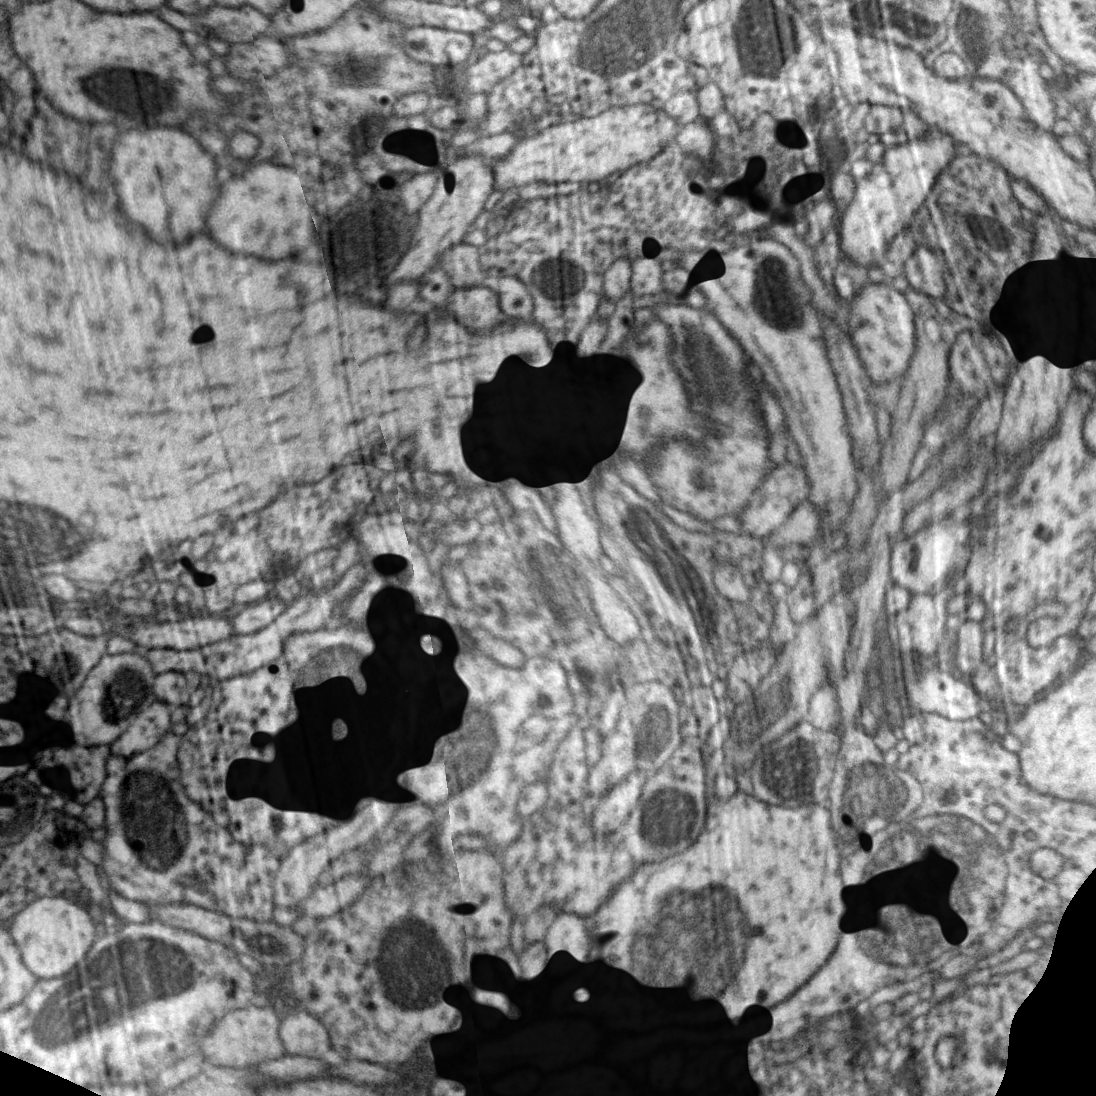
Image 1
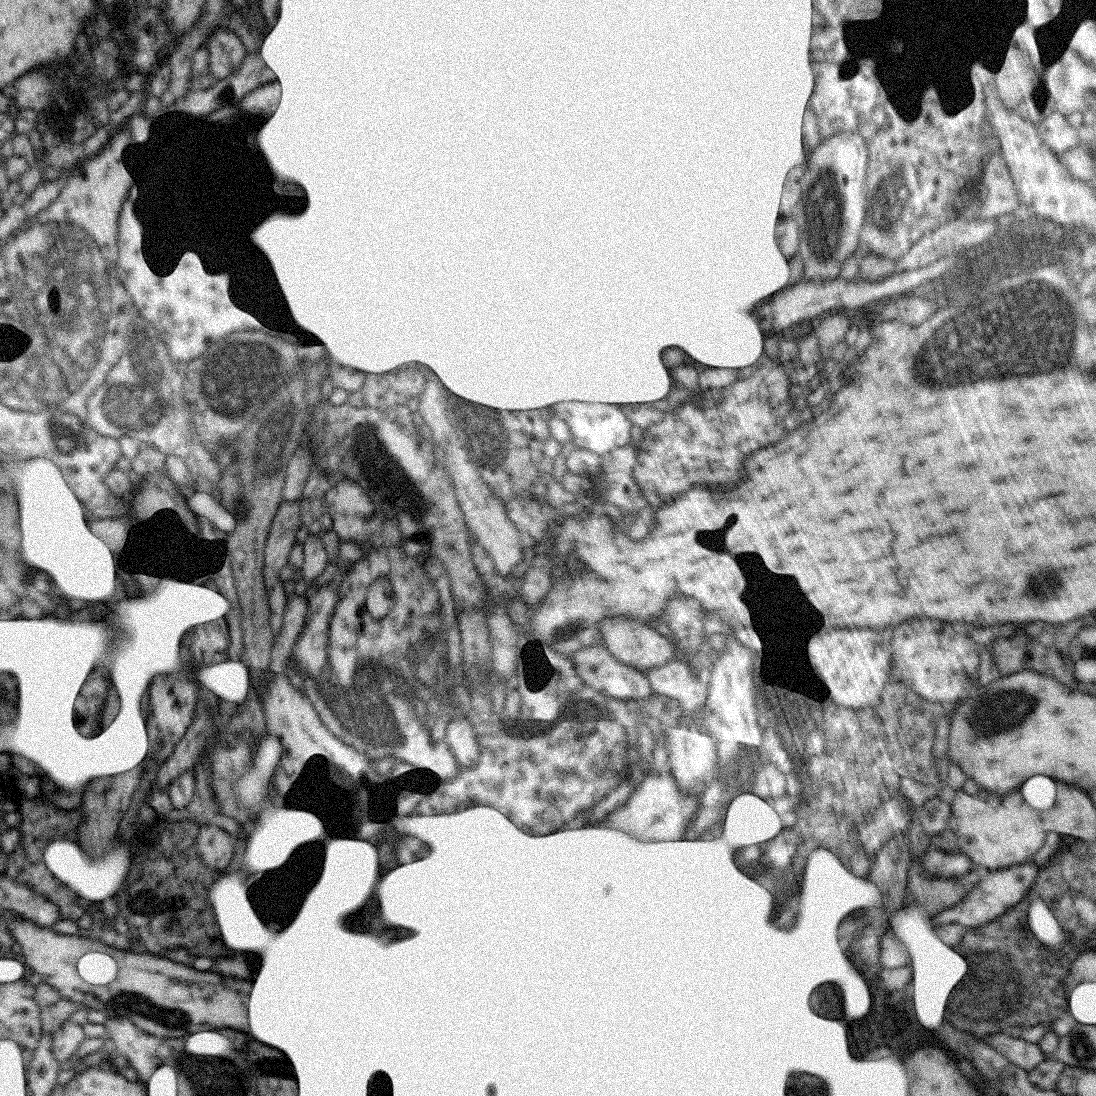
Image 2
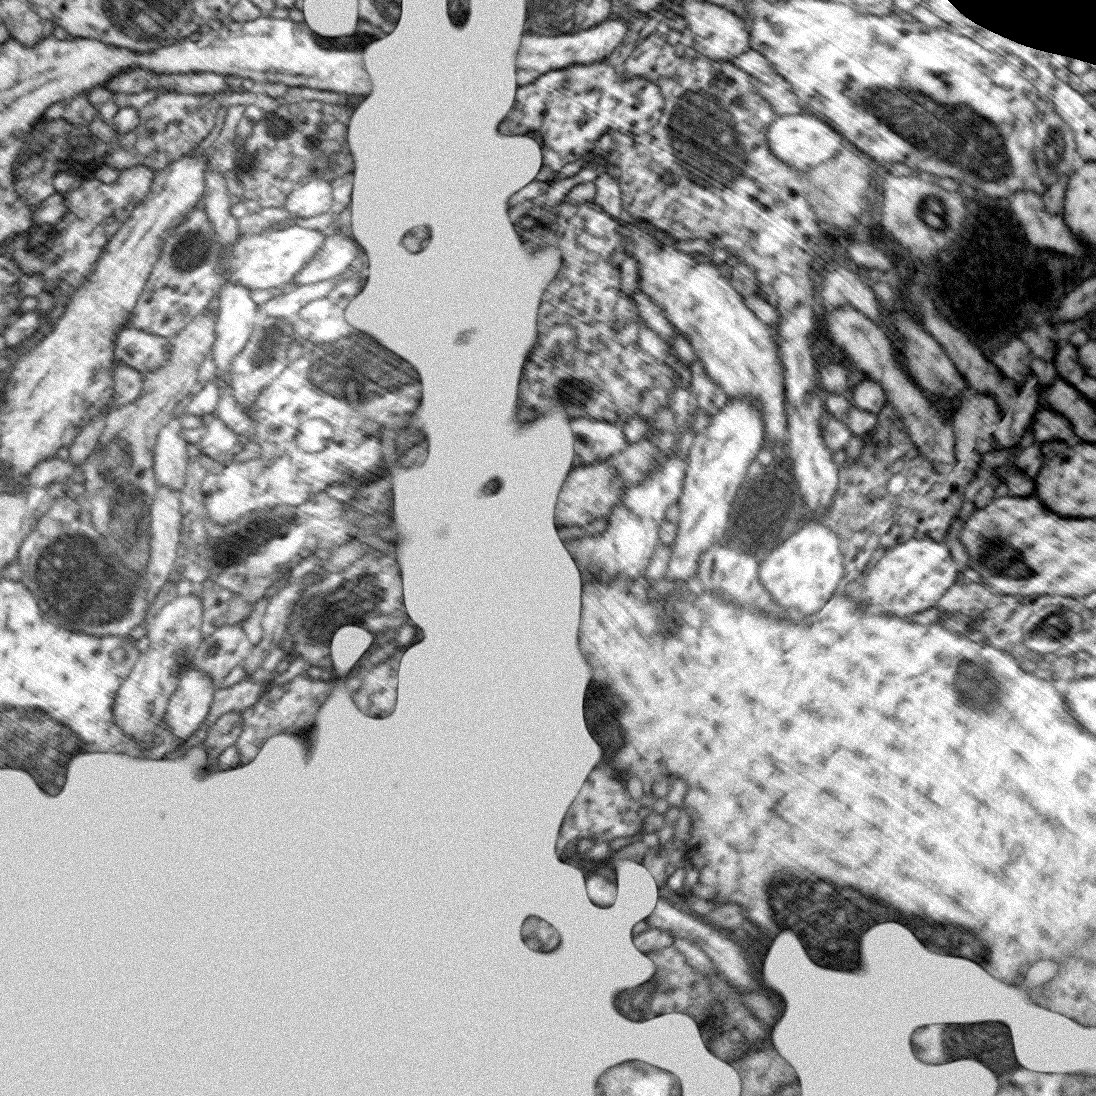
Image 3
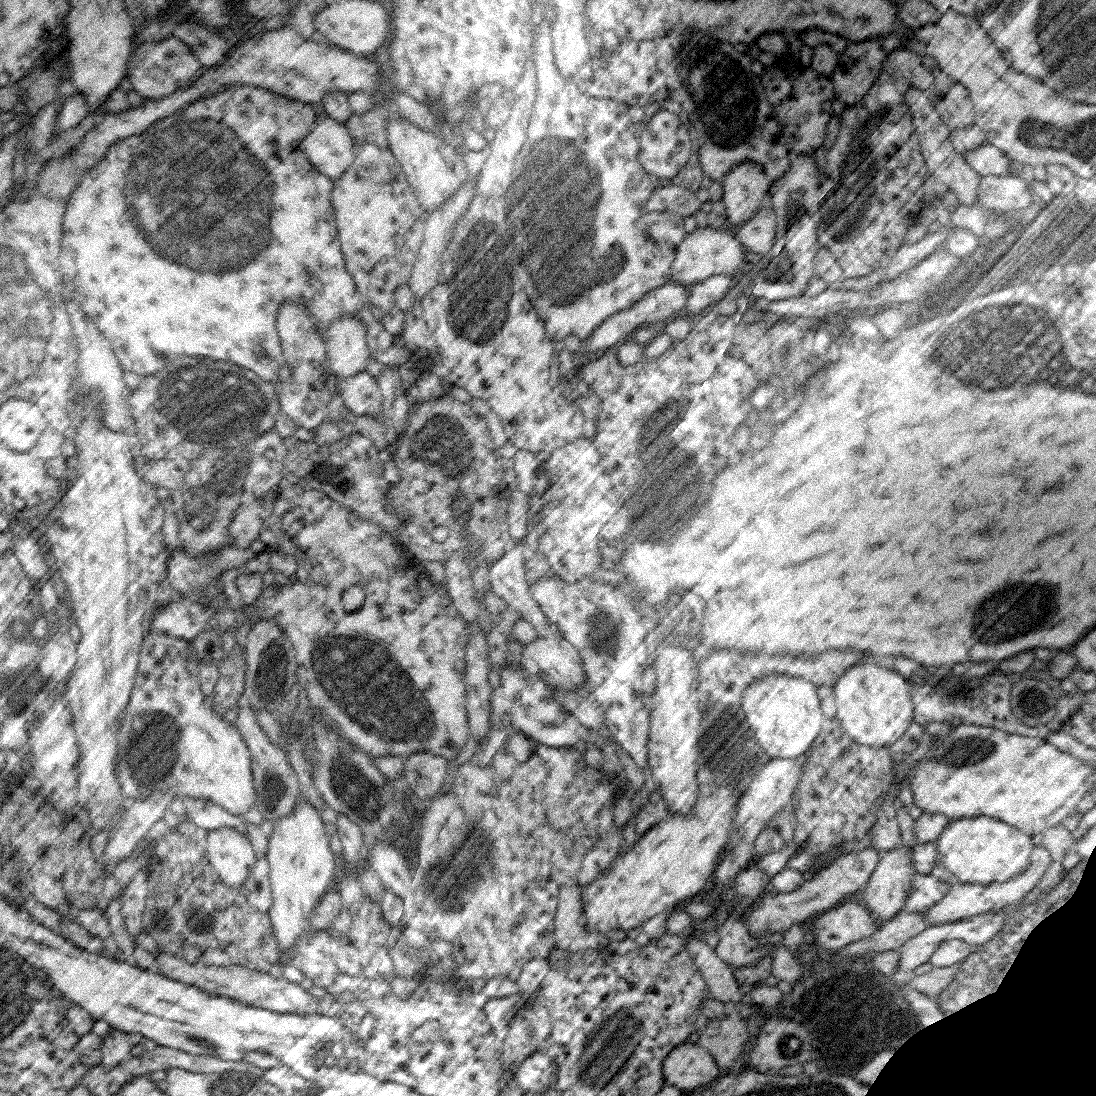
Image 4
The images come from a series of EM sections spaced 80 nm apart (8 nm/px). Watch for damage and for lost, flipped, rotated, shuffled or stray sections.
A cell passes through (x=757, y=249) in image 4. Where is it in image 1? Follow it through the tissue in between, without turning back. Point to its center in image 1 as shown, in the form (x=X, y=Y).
(x=171, y=685)

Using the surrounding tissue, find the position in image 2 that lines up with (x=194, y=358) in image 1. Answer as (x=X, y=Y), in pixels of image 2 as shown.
(x=861, y=555)

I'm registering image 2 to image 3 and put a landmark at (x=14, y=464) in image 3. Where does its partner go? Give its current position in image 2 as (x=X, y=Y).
(x=154, y=471)

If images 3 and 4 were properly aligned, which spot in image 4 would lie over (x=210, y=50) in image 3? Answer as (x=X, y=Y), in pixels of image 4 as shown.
(x=65, y=968)

